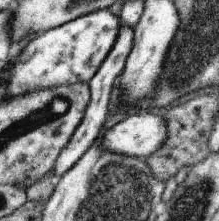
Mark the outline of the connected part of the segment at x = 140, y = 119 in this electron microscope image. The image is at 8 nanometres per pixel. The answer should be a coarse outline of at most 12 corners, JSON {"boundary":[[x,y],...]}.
{"boundary":[[128,114],[102,146],[146,157],[166,138],[164,116]]}

